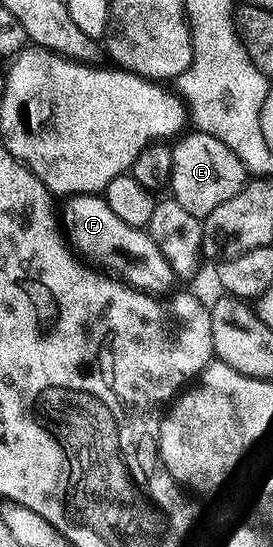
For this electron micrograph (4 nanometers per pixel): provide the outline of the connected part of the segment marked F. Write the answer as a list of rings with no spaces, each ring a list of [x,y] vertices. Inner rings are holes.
[[[105,195],[72,196],[63,204],[66,205],[63,208],[61,205],[60,208],[60,224],[64,235],[87,261],[101,266],[107,273],[121,278],[125,283],[151,294],[166,294],[175,287],[173,284],[176,269],[167,262],[164,254],[160,254],[160,246],[152,242],[149,232],[123,222],[108,207]]]

